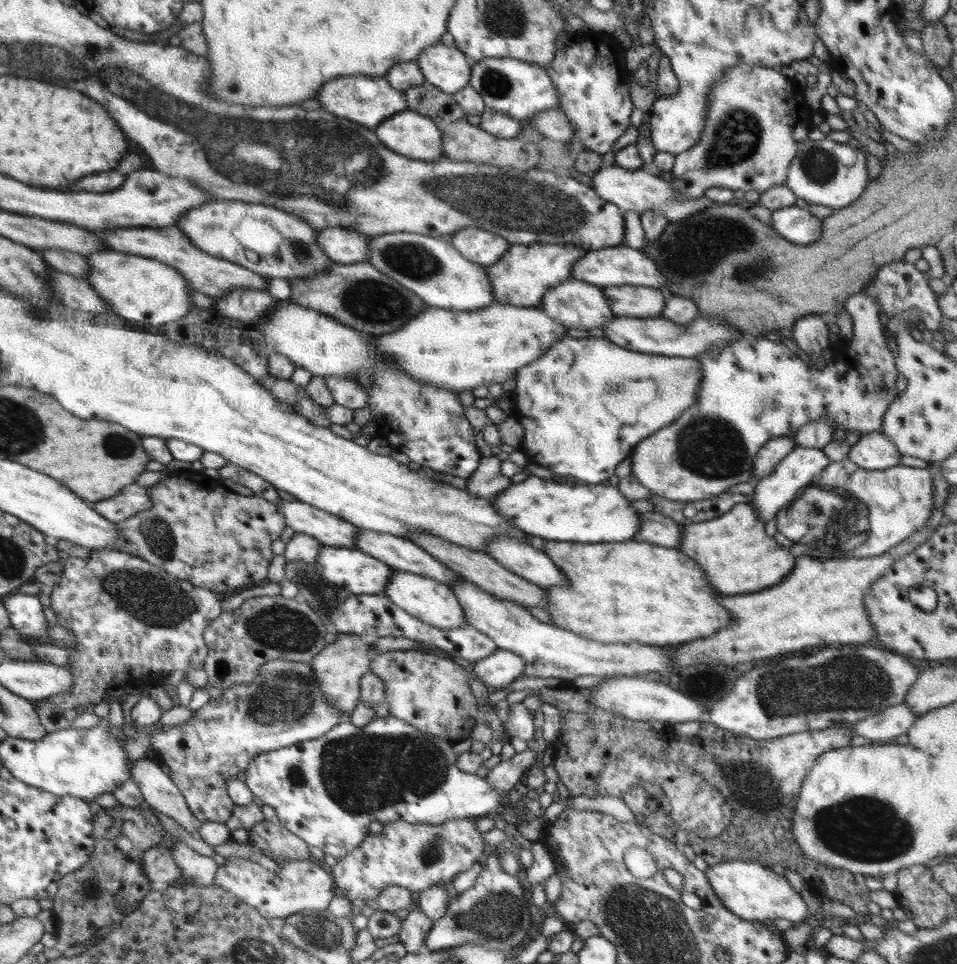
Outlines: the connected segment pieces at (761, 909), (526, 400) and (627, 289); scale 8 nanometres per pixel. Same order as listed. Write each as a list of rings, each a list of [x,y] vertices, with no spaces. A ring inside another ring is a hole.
[[[722,862],[708,867],[705,873],[720,903],[742,920],[766,921],[785,918],[797,925],[818,916],[814,909],[804,904],[803,898],[784,876],[766,870],[756,862]]]
[[[605,337],[558,339],[542,356],[516,373],[516,388],[512,394],[515,416],[525,432],[520,447],[530,463],[548,468],[556,478],[602,483],[615,474],[618,463],[629,456],[641,440],[678,420],[684,410],[695,405],[702,373],[703,368],[695,357],[634,352]],[[628,382],[649,382],[649,394],[654,384],[654,400],[646,404],[646,386],[630,384],[626,388]]]
[[[646,285],[606,286],[602,289],[612,312],[618,317],[658,317],[668,298],[662,290]]]

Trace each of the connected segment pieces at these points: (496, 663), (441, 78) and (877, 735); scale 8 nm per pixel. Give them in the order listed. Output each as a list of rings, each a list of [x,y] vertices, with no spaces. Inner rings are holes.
[[[500,649],[489,658],[477,661],[472,671],[484,685],[500,690],[523,675],[524,665],[518,655]]]
[[[438,42],[425,48],[415,61],[425,82],[437,86],[443,93],[453,94],[469,85],[472,63],[456,46]]]
[[[902,703],[892,708],[886,708],[874,716],[859,720],[848,727],[853,734],[864,736],[873,742],[889,741],[900,734],[906,734],[918,716],[919,714],[914,714],[907,704]]]

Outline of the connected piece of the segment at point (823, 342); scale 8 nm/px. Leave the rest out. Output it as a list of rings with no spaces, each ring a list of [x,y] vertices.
[[[814,313],[797,319],[790,330],[796,344],[812,358],[828,348],[829,332],[828,323],[824,317]]]

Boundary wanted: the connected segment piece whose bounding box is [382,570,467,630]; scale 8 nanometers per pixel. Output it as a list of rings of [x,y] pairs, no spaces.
[[[395,571],[387,587],[384,587],[383,595],[390,599],[396,606],[399,606],[408,614],[442,630],[452,630],[454,628],[466,627],[466,616],[460,606],[456,595],[451,591],[450,586],[422,575],[409,573],[406,571]]]

